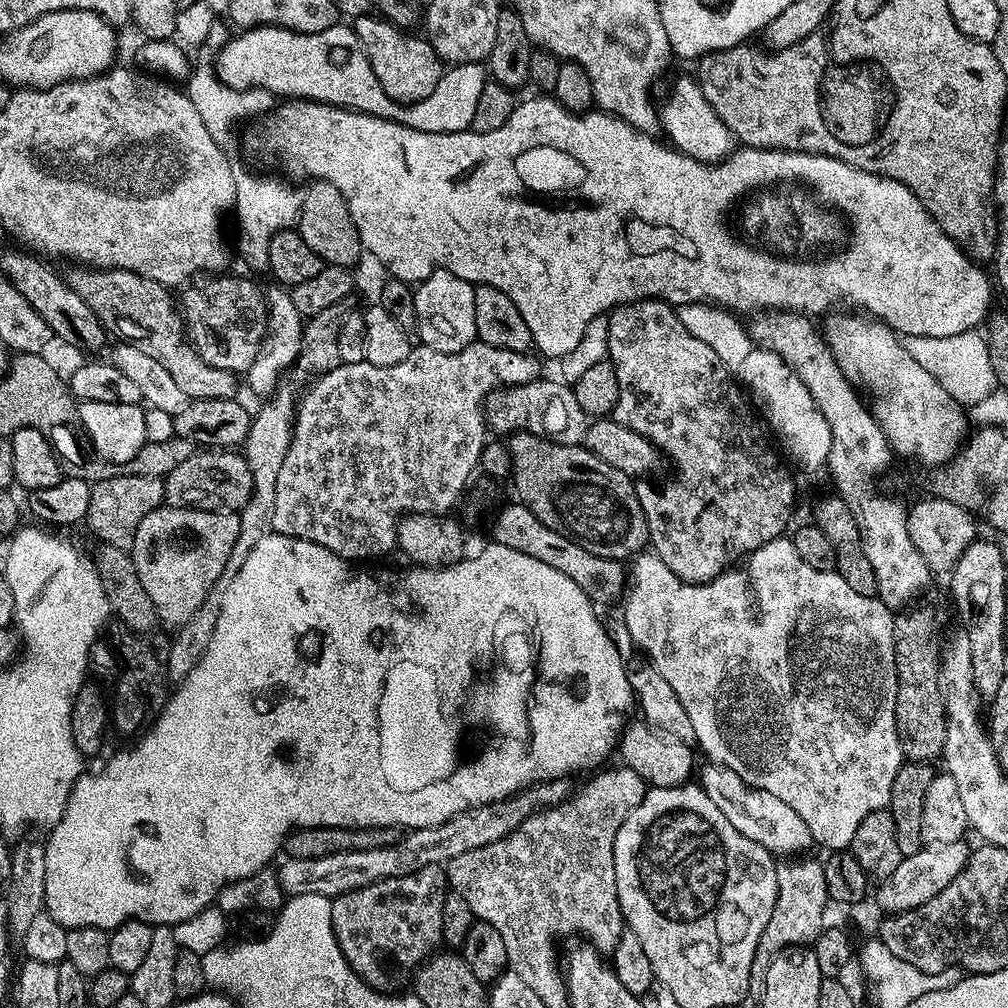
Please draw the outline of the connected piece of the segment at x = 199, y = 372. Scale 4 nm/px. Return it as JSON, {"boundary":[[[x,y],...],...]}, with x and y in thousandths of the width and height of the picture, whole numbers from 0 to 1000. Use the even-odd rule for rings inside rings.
{"boundary":[[[71,264],[68,270],[65,270],[65,277],[69,288],[93,308],[93,312],[103,322],[104,326],[111,327],[119,321],[127,321],[127,329],[132,338],[138,341],[143,348],[149,351],[149,355],[157,355],[165,367],[169,367],[169,375],[173,375],[173,380],[185,391],[188,397],[203,397],[204,395],[216,395],[217,397],[229,397],[235,392],[234,377],[235,370],[225,369],[219,365],[213,365],[204,360],[185,336],[185,326],[181,316],[181,311],[177,305],[176,299],[171,298],[171,294],[164,283],[153,280],[153,276],[145,276],[141,272],[133,272],[129,268],[120,266],[97,266],[90,267],[86,264]]]}

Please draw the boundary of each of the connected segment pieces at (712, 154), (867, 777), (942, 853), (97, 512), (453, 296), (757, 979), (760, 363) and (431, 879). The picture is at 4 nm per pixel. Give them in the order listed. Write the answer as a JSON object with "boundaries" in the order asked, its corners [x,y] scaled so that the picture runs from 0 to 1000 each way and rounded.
{"boundaries":[[[[686,74],[675,75],[667,92],[656,102],[653,107],[653,123],[664,135],[662,138],[680,155],[695,159],[697,163],[712,163],[715,159],[726,154],[728,150],[728,136],[723,127],[708,113],[708,105],[700,101],[693,82]]],[[[784,534],[760,538],[741,553],[742,564],[739,567],[721,565],[701,579],[683,579],[675,575],[650,550],[632,551],[626,560],[625,582],[617,595],[618,617],[624,623],[625,633],[630,635],[630,642],[647,654],[644,655],[646,662],[651,663],[673,688],[688,720],[689,737],[702,749],[701,753],[728,765],[744,781],[768,788],[780,796],[800,815],[811,838],[814,837],[820,843],[844,842],[855,812],[884,799],[887,772],[894,758],[898,757],[889,719],[891,669],[887,653],[886,604],[880,603],[869,591],[851,589],[851,585],[846,585],[830,566],[816,567],[808,565],[808,562],[800,562],[792,546],[788,546],[788,538]]],[[[956,833],[941,837],[922,837],[914,841],[911,847],[897,850],[895,855],[891,855],[891,863],[887,863],[887,867],[883,867],[883,871],[872,878],[873,886],[869,893],[873,896],[874,906],[907,903],[923,895],[927,887],[937,887],[938,879],[942,879],[942,875],[946,875],[946,871],[950,871],[952,864],[960,857],[962,841],[958,838]]],[[[104,471],[91,480],[89,504],[85,523],[99,535],[100,541],[108,540],[114,544],[130,545],[133,530],[141,514],[163,500],[163,478],[158,472]]],[[[434,266],[411,286],[413,292],[413,323],[417,329],[416,340],[436,349],[457,349],[463,341],[473,336],[470,319],[471,285],[454,272],[446,272],[441,266]]],[[[782,851],[771,856],[772,891],[768,895],[768,903],[764,907],[764,915],[760,915],[760,923],[756,923],[756,931],[752,931],[752,942],[748,942],[748,954],[744,958],[744,978],[742,983],[747,993],[753,994],[760,982],[760,962],[764,962],[764,954],[772,950],[772,946],[781,944],[791,938],[809,937],[812,927],[819,920],[817,904],[823,900],[817,858],[812,852]]],[[[753,343],[740,351],[740,359],[736,359],[732,373],[743,385],[746,396],[756,403],[760,415],[766,417],[769,425],[774,425],[776,439],[782,440],[785,448],[790,448],[790,453],[797,456],[802,466],[816,465],[823,450],[823,419],[815,415],[815,407],[812,407],[804,387],[800,387],[800,379],[796,379],[796,375],[792,375],[789,367],[772,351]]],[[[439,860],[415,863],[403,870],[383,871],[359,882],[339,886],[329,893],[329,918],[335,938],[351,966],[373,984],[393,986],[410,971],[411,965],[438,937],[438,899],[446,878]]]]}

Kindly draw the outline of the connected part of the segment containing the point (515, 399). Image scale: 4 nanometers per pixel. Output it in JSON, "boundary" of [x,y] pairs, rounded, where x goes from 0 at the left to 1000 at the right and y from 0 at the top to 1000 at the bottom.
{"boundary":[[[537,375],[521,381],[506,381],[492,386],[480,398],[480,416],[483,424],[492,429],[529,429],[531,433],[541,433],[555,440],[578,441],[579,432],[585,420],[583,414],[573,403],[570,388],[555,376]]]}

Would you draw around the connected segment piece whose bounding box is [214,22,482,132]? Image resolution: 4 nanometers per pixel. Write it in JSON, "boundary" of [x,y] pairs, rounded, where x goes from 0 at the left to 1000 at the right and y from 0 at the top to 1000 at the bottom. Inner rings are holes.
{"boundary":[[[334,22],[323,30],[315,30],[312,34],[293,32],[277,26],[251,27],[231,35],[225,44],[212,56],[213,73],[225,86],[235,88],[262,87],[274,97],[291,99],[314,99],[317,103],[329,103],[333,107],[347,107],[351,111],[366,111],[369,115],[383,117],[395,121],[399,125],[407,125],[420,131],[462,131],[465,130],[470,109],[474,105],[474,97],[478,93],[475,85],[464,87],[465,64],[449,63],[437,74],[435,85],[423,97],[410,103],[396,103],[389,99],[383,89],[371,77],[371,69],[363,58],[363,50],[359,50],[359,42],[355,42],[352,27],[345,28],[341,22]]]}

